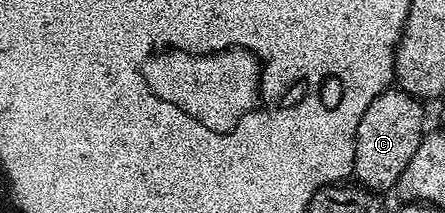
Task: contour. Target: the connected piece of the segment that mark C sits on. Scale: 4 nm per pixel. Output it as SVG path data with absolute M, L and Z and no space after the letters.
M390 88L384 90L371 104L367 104L367 112L363 112L363 120L359 120L359 128L355 132L355 160L352 177L365 189L374 192L389 190L400 183L403 168L411 164L411 156L415 156L415 148L419 148L426 133L425 110L422 99L413 97L406 90Z

